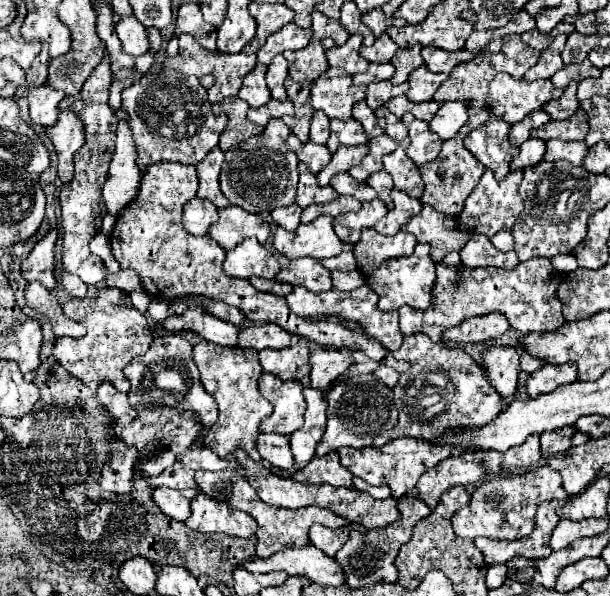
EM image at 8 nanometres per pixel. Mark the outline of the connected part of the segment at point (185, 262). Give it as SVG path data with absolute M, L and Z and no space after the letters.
M170 161L154 163L142 177L136 199L128 203L116 219L110 235L112 253L122 269L134 269L138 273L146 293L152 299L168 303L188 295L206 295L208 299L238 307L244 317L254 323L276 323L278 327L284 327L284 331L314 341L320 347L364 351L378 363L392 365L398 373L406 373L410 369L408 361L396 361L390 357L388 349L382 343L376 343L376 339L368 339L356 323L340 323L340 319L300 319L288 311L284 297L260 293L246 279L230 279L224 275L222 261L226 251L208 237L190 235L182 225L182 207L188 199L196 197L196 189L196 167Z

